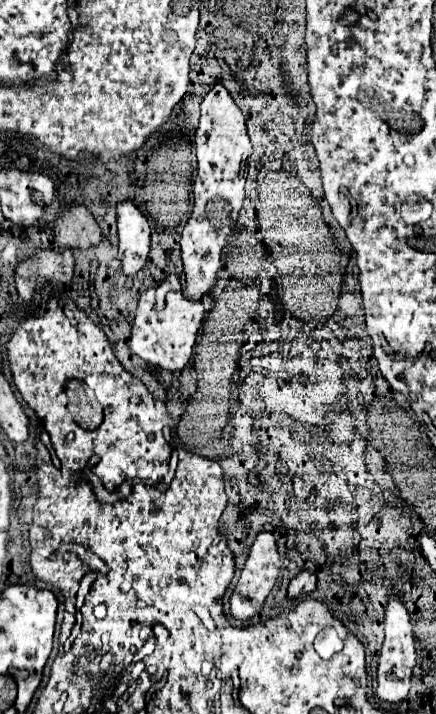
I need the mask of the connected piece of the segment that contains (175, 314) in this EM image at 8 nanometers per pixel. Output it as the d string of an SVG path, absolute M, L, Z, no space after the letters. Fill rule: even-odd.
M171 274L163 282L159 282L155 288L149 288L147 292L141 294L135 322L133 322L131 350L153 366L161 366L171 372L181 370L189 364L203 314L205 314L203 304L191 298L185 298L181 292L179 276ZM159 288L165 288L165 294L159 292Z

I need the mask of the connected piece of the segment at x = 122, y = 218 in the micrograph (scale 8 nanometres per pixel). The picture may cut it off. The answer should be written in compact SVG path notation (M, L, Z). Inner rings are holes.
M123 200L117 204L117 238L119 238L119 260L127 276L137 274L149 254L149 222L133 204Z

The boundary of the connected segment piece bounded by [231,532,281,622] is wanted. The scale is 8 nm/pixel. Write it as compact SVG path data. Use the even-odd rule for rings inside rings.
M259 532L251 550L249 550L249 558L241 570L241 578L237 582L237 588L231 594L231 614L237 620L241 620L241 622L251 620L261 610L265 598L269 596L271 588L275 586L275 580L279 576L279 568L281 568L281 558L277 552L275 536L271 532Z

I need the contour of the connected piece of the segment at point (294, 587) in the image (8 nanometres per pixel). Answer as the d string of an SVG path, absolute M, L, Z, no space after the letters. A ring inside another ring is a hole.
M301 570L291 582L289 582L289 598L299 598L303 594L309 594L315 590L317 576L313 572Z

